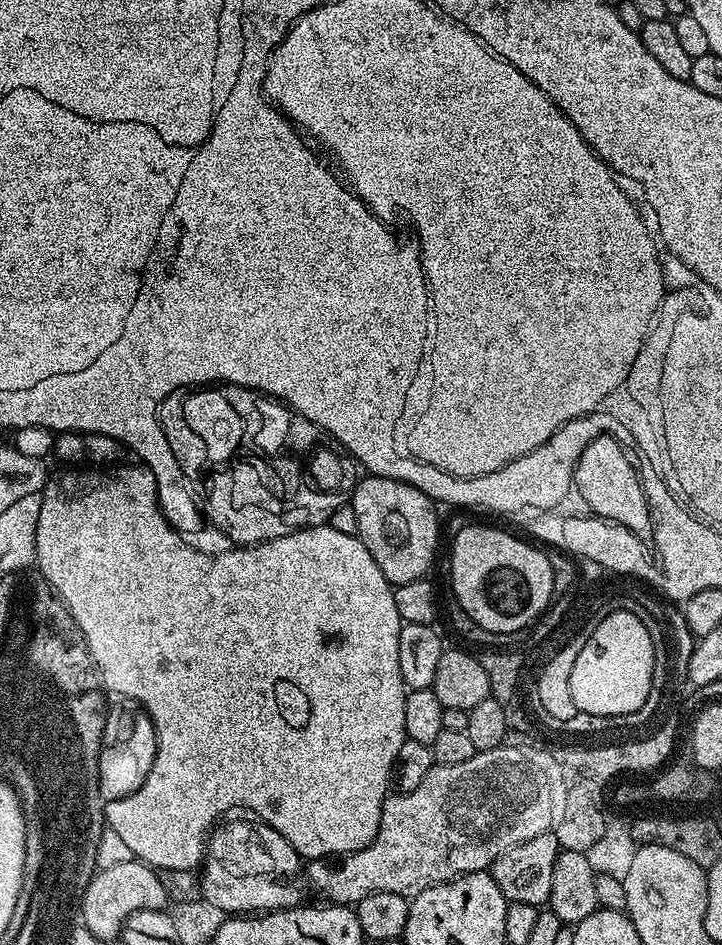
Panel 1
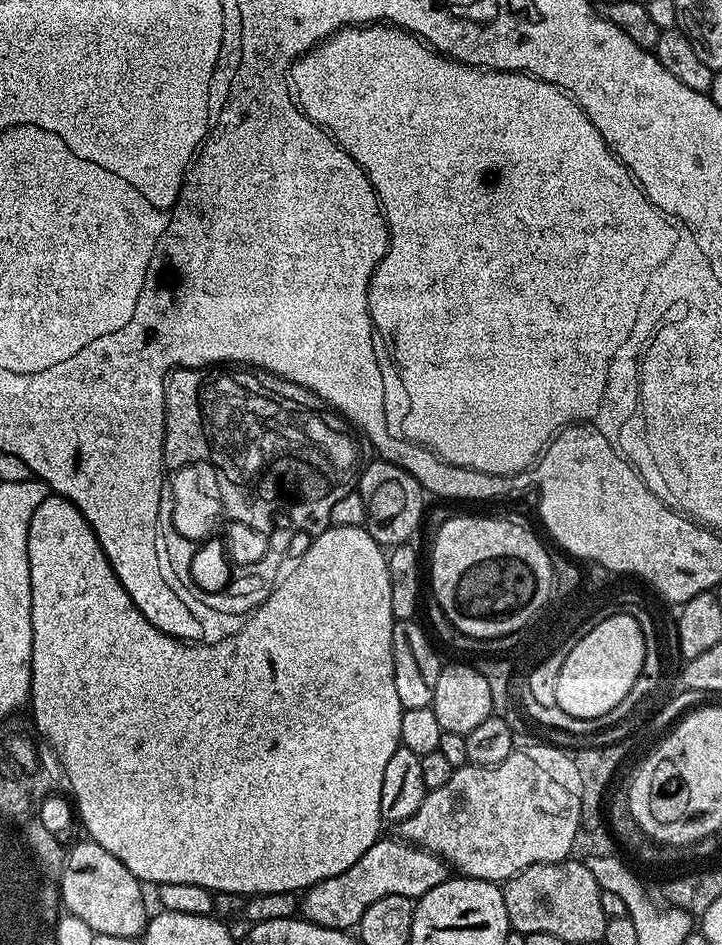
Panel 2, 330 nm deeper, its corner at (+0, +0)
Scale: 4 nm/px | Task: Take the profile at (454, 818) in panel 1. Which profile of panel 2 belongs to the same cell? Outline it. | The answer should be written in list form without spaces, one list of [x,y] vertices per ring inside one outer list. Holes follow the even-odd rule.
[[[535,742],[526,749],[513,751],[498,766],[483,768],[467,763],[455,769],[446,786],[425,791],[422,806],[398,825],[398,832],[409,844],[417,844],[440,856],[455,871],[457,868],[461,877],[507,882],[535,864],[569,859],[573,855],[575,834],[581,829],[581,810],[582,777],[575,759],[565,749]]]

